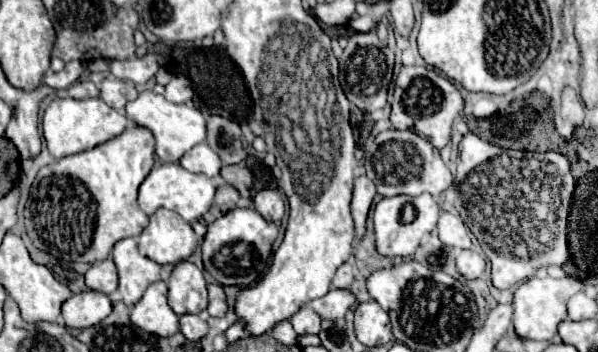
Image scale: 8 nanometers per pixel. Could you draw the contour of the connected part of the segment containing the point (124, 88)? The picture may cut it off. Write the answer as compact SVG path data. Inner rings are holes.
M107 77L101 83L101 99L117 111L123 111L125 103L135 99L135 97L137 97L137 89L131 81L121 81L121 79L115 79L115 77Z

